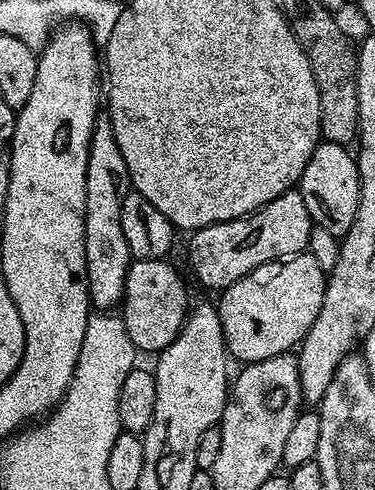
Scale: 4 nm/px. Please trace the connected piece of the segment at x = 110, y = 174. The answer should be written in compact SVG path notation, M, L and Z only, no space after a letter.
M105 115L95 118L93 135L89 139L89 163L85 167L85 259L87 260L87 293L92 306L99 311L111 311L122 302L127 272L132 263L129 243L121 232L121 203L129 167L117 147L111 121Z

